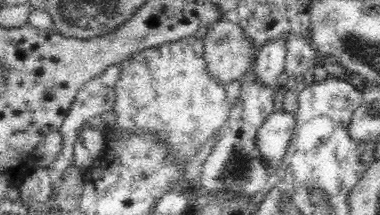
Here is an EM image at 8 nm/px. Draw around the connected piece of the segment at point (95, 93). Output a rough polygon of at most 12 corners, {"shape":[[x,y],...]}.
{"shape":[[119,63],[78,92],[59,131],[62,150],[50,164],[53,181],[73,163],[80,126],[115,105]]}

